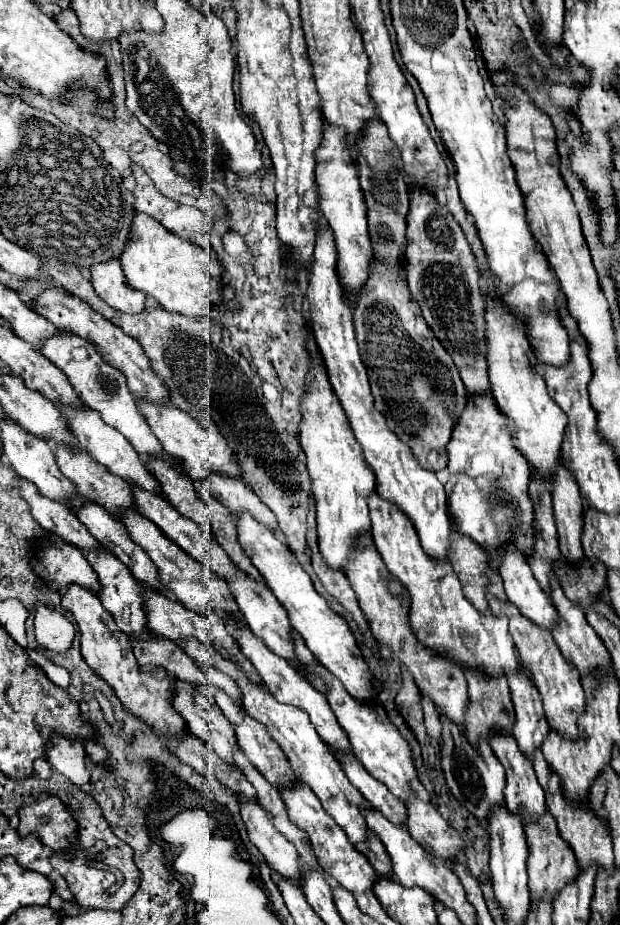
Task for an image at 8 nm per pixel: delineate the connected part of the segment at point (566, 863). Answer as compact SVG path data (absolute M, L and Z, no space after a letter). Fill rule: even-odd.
M543 812L541 816L529 816L527 822L523 824L523 828L525 828L525 836L527 836L527 848L529 848L527 872L529 872L531 902L537 904L545 892L555 896L563 886L567 886L567 882L571 882L577 876L579 864L577 864L577 858L575 858L571 846L567 846L567 842L563 842L563 838L559 836L555 818L551 818L549 812Z

